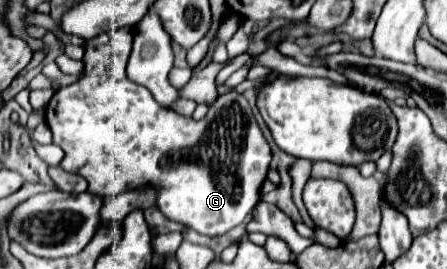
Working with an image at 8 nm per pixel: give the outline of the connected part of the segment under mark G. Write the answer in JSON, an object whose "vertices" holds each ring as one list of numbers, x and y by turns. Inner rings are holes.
{"vertices":[[128,26,102,32,88,40,84,54,88,74,80,82,64,86,52,96,50,106,46,108,46,124,54,134,54,144,66,152,60,168,64,172,84,176,88,180,88,192,102,198,118,196,142,184,156,184,160,186,158,208,164,216,206,236,224,234,242,224,260,200,260,182,266,178,266,170,270,166,270,146,242,94,222,94,214,104,210,104,210,116,200,122,156,104,154,96,144,86,126,78,126,60,132,50,132,36,134,30]]}

